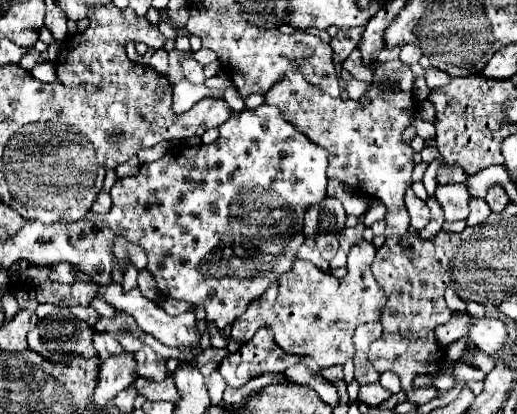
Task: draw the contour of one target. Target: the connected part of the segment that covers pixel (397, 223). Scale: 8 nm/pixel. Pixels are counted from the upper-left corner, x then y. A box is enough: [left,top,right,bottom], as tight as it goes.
[266,60,416,238]

